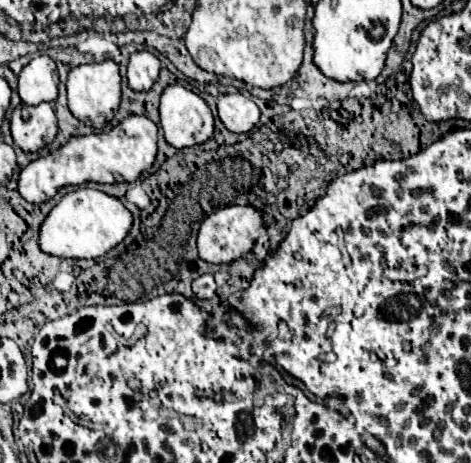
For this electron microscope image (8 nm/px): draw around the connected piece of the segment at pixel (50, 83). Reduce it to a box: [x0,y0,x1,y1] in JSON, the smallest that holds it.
[18,56,58,104]

